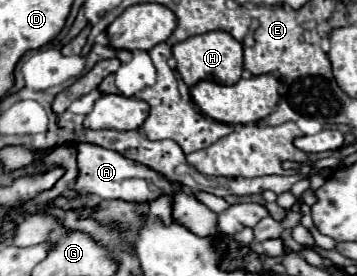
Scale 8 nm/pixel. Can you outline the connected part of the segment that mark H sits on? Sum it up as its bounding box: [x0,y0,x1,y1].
[173,31,243,87]

